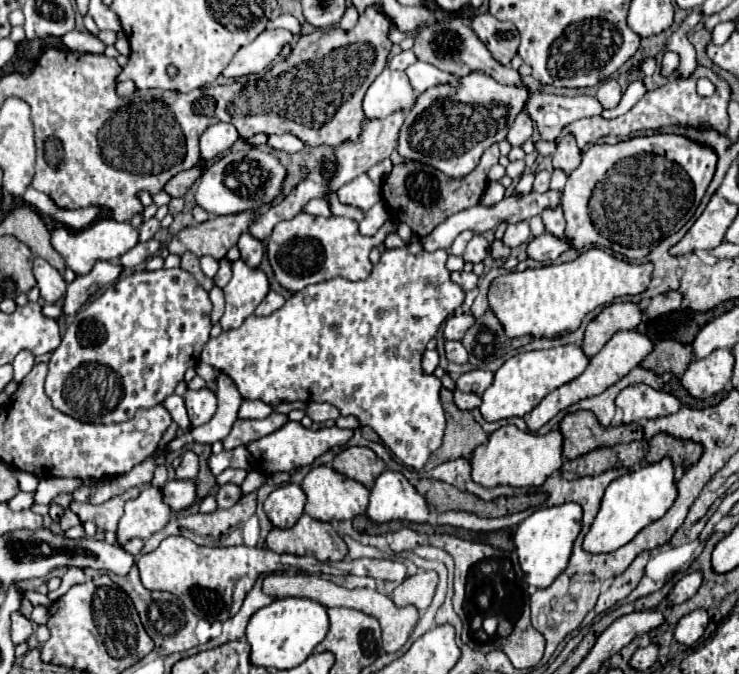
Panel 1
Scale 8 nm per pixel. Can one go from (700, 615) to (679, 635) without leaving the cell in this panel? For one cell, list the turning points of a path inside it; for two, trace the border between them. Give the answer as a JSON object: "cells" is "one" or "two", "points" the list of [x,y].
{"cells":"one","points":[[688,622]]}

